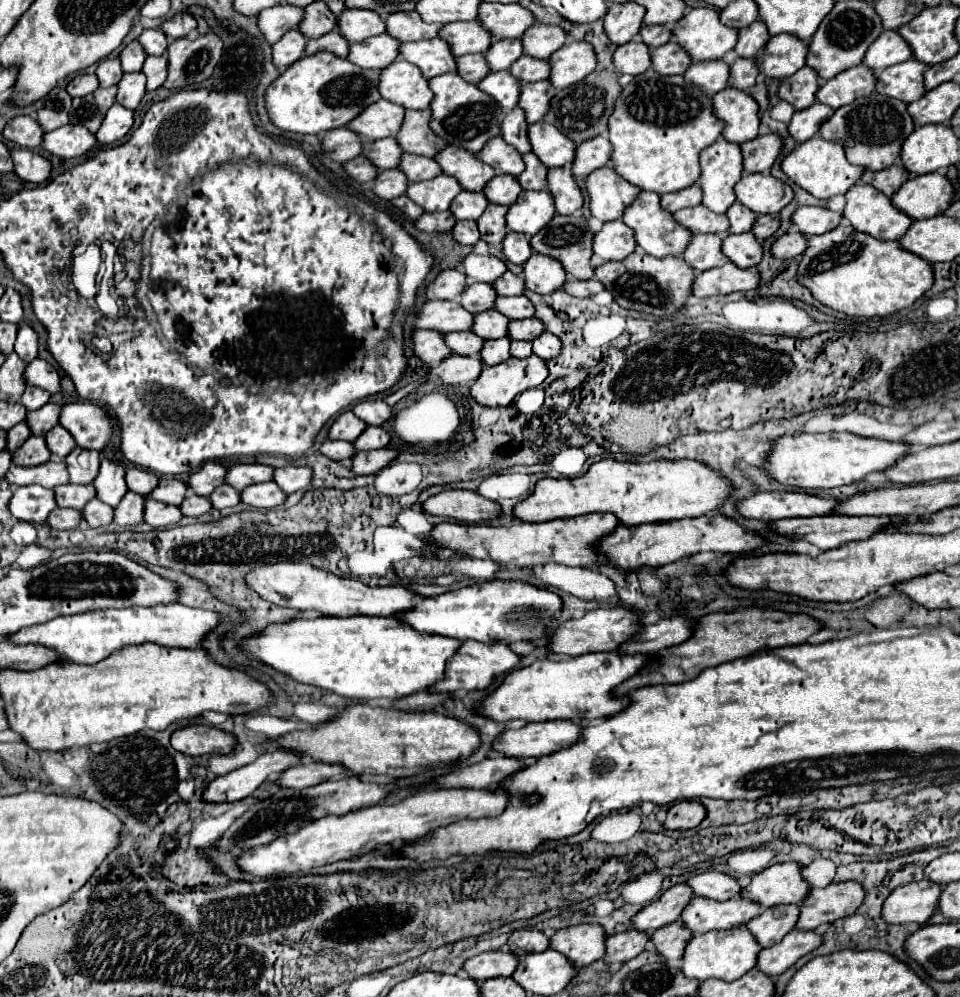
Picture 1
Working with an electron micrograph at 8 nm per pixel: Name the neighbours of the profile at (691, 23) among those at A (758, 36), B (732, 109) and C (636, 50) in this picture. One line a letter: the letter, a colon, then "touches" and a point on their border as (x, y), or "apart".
A: touches (737, 38)
B: apart
C: apart

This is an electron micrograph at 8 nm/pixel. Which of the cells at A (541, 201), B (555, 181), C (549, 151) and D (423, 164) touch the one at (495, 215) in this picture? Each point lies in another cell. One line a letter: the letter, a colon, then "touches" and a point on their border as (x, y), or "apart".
A: touches (504, 219)
B: apart
C: apart
D: apart

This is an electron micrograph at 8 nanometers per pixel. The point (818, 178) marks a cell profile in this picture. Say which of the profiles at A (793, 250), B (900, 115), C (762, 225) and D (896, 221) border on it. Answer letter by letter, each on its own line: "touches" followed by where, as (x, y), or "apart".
A: apart
B: touches (844, 150)
C: apart
D: touches (851, 186)

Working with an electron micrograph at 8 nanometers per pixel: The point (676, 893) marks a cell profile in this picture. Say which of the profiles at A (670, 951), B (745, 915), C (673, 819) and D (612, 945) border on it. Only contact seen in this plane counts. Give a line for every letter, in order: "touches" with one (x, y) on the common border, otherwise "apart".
A: touches (666, 925)
B: touches (685, 906)
C: apart
D: touches (640, 930)

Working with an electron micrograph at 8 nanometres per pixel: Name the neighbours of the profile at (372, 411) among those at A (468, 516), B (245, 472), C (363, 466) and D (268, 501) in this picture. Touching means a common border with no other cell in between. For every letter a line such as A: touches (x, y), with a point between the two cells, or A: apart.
A: apart
B: apart
C: apart
D: apart

